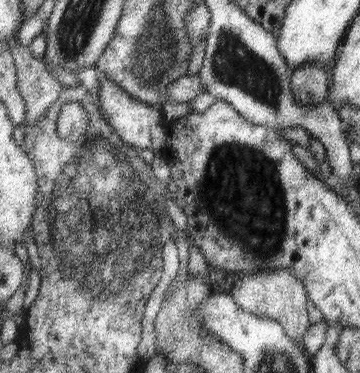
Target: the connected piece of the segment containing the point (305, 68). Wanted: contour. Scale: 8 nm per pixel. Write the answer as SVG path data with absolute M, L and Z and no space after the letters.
M305 63L298 66L292 76L293 94L304 105L325 101L330 94L331 71L327 65Z

